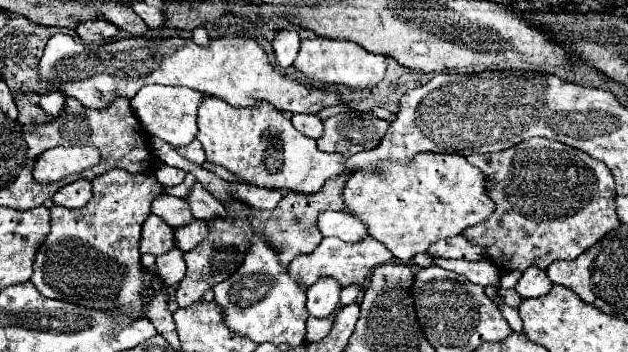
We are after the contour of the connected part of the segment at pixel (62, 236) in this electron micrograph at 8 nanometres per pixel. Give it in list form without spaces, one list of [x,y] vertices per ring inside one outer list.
[[[112,169],[94,181],[94,197],[82,209],[50,207],[50,233],[34,259],[34,287],[50,299],[62,299],[94,309],[122,309],[144,317],[140,291],[150,275],[140,265],[140,229],[150,215],[150,203],[162,193],[154,173],[132,175]]]

